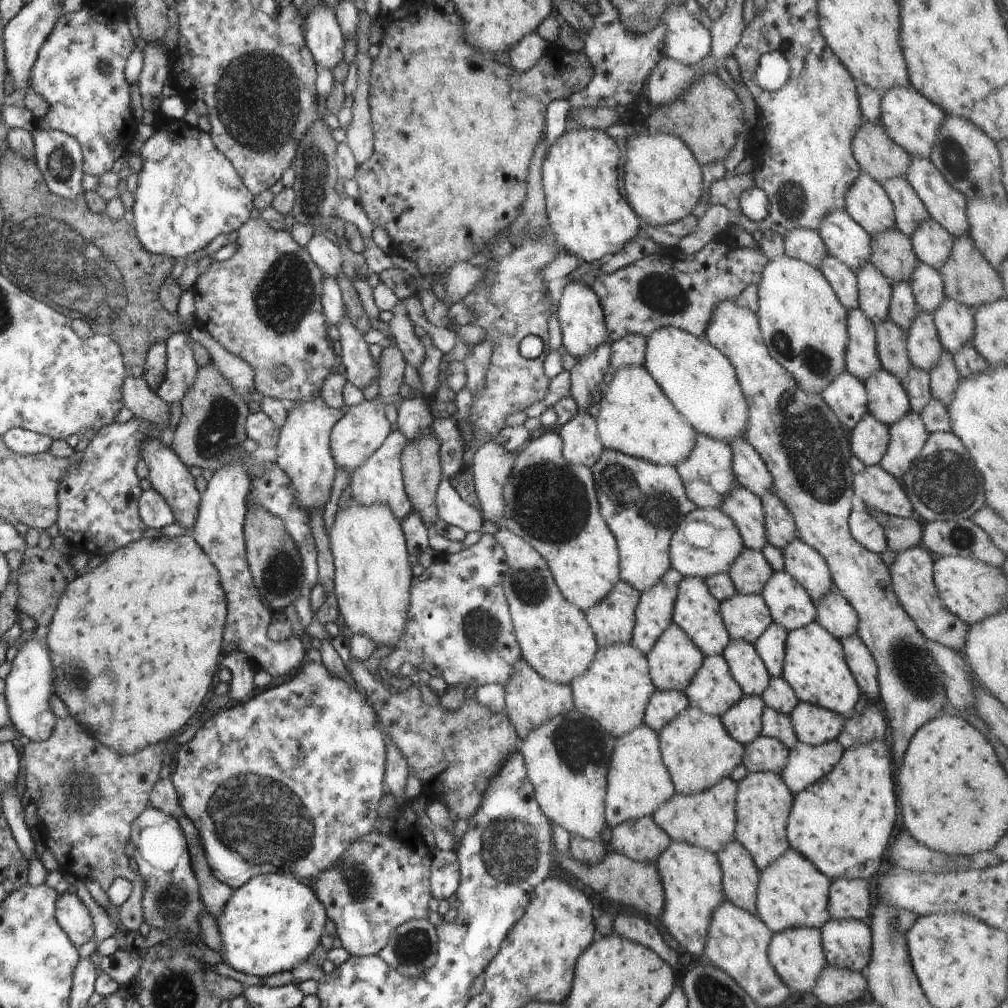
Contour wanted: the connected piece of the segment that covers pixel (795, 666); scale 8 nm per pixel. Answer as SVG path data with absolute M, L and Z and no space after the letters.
M816 621L788 632L783 678L799 701L830 710L842 717L850 717L854 713L861 695L861 689L846 665L841 643Z

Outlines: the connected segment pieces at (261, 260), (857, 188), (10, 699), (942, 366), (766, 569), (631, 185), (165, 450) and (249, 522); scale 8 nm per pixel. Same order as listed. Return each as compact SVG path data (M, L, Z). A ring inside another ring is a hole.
M260 217L249 219L238 231L238 251L223 262L212 262L192 288L195 293L194 324L206 330L224 350L244 360L254 372L255 390L264 397L291 401L320 397L325 378L332 372L336 356L323 314L323 273L305 247L299 246L285 228L274 230ZM286 366L290 376L280 381L276 370Z
M860 168L859 176L845 195L844 210L868 235L877 235L895 227L894 208L880 183Z
M37 630L30 640L23 643L12 662L12 671L5 679L5 696L13 726L33 743L49 740L59 720L49 704L49 698L55 694L53 656L49 652L46 634L41 634L42 631Z
M944 350L938 363L929 371L931 396L948 406L959 380L960 376L954 365L953 355Z
M745 547L728 571L738 593L758 595L773 574L761 551Z
M630 131L629 136L624 139L624 143L622 144L623 154L624 154L624 190L626 190L626 200L629 203L629 206L633 209L633 212L639 217L642 223L648 225L666 225L674 223L675 221L681 220L686 216L689 216L694 209L694 206L700 201L702 197L703 190L703 177L701 174L701 165L696 161L694 154L691 152L691 149L675 135L671 135L670 133L650 133L631 136L632 133Z
M148 437L141 442L144 451L141 452L142 460L148 466L148 477L152 488L161 495L167 506L170 506L171 512L174 514L175 523L179 523L189 534L192 533L194 524L196 523L197 510L200 503L201 494L195 486L195 478L189 472L177 453L166 445L161 438Z
M249 503L244 533L247 562L261 602L270 612L285 611L301 596L303 586L303 565L295 543L279 519Z

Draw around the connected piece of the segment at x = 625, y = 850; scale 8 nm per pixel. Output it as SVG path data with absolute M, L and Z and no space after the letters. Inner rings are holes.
M650 815L618 824L612 827L612 832L610 832L610 844L616 853L646 864L656 862L660 854L670 845L670 842L670 836L665 834L662 828L658 827L658 824L654 823Z

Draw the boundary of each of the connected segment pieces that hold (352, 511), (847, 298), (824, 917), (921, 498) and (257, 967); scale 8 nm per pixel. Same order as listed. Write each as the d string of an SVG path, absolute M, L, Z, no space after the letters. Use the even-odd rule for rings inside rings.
M354 498L337 510L337 514L327 534L334 562L334 595L340 610L340 625L344 633L361 633L368 636L379 647L385 645L395 649L405 630L407 611L410 605L409 591L416 573L408 562L409 551L401 522L394 517L385 503L360 505Z
M830 254L822 260L819 270L828 280L839 302L847 309L859 307L855 272Z
M789 847L783 856L759 872L756 914L773 934L789 927L820 929L830 920L827 907L831 882L810 860Z
M930 433L921 452L899 482L910 500L913 510L927 523L934 520L972 520L973 515L985 504L985 485L982 476L976 469L964 444L953 433Z
M267 873L257 875L241 888L234 889L231 898L217 916L224 963L233 971L266 978L280 972L291 971L313 954L325 934L327 915L314 890L298 882L291 874Z

